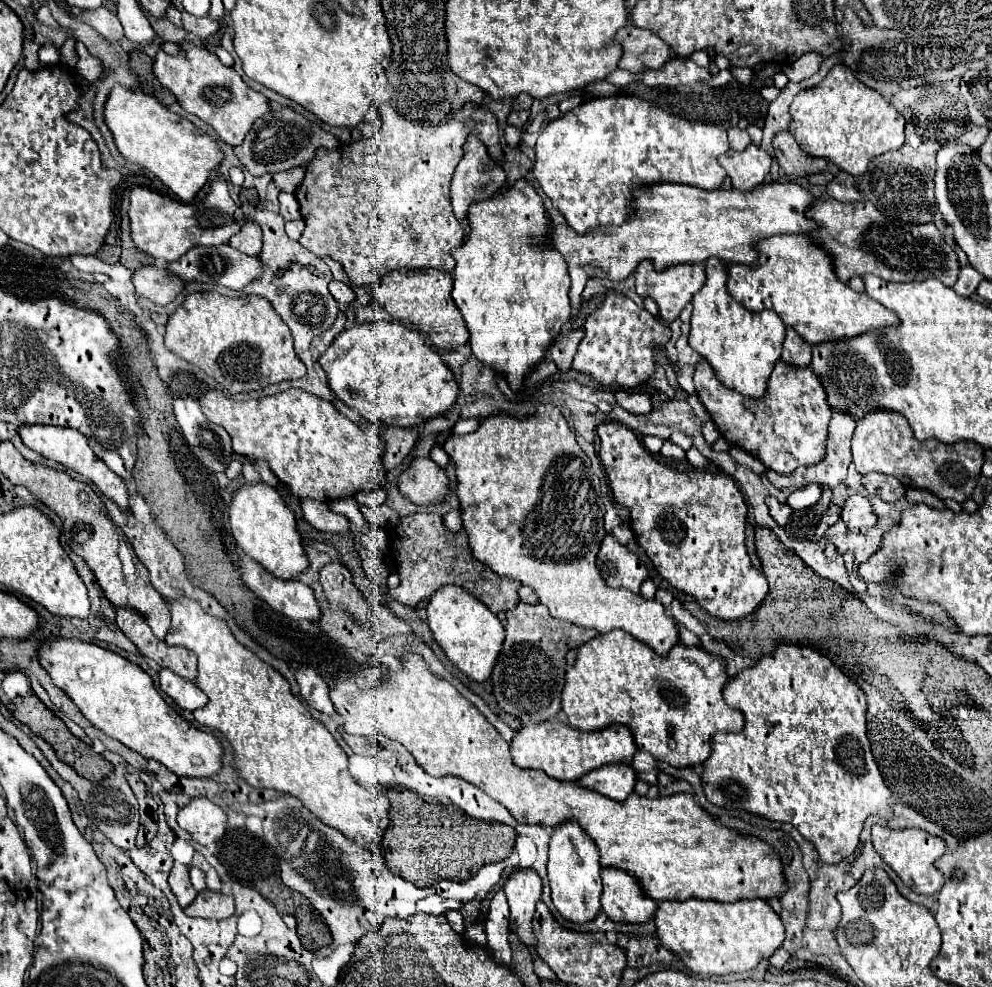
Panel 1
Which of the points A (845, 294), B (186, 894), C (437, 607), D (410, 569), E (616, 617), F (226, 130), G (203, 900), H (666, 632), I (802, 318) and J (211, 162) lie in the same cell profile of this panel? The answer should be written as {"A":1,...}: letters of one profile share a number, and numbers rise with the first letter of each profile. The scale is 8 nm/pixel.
{"A":1,"B":2,"C":3,"D":4,"E":5,"F":6,"G":7,"H":5,"I":1,"J":8}

